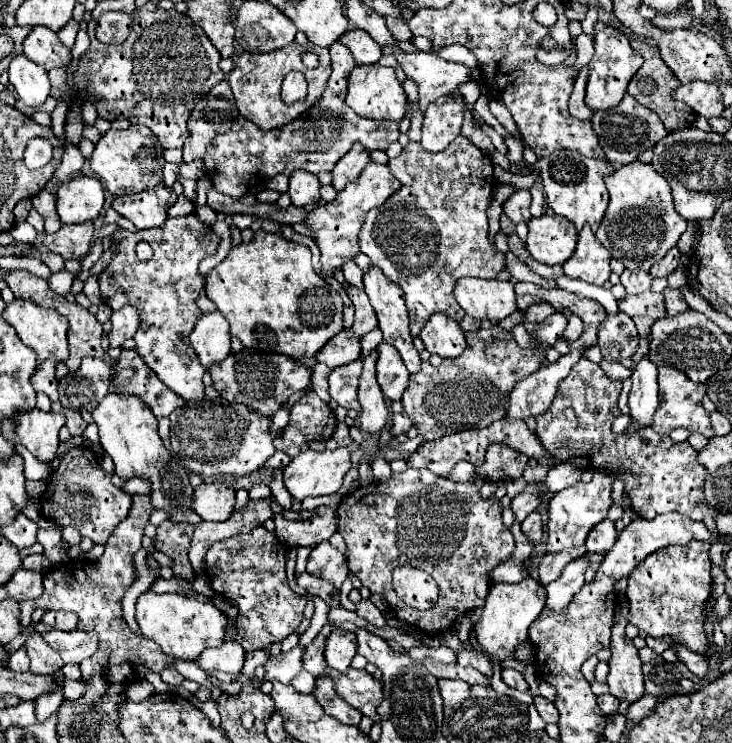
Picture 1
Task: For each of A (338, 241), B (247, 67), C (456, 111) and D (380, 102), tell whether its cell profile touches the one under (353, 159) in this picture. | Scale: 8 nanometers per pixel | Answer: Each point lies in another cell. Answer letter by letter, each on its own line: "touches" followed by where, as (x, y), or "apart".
A: touches (357, 178)
B: apart
C: apart
D: apart

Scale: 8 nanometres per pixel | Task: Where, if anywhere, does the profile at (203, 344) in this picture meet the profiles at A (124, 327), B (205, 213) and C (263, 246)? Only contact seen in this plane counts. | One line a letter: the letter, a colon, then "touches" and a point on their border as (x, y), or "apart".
A: apart
B: apart
C: touches (226, 320)

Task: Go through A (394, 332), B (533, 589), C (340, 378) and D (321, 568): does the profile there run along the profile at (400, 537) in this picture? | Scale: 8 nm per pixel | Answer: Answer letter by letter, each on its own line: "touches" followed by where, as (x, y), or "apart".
A: apart
B: touches (486, 595)
C: apart
D: touches (347, 563)

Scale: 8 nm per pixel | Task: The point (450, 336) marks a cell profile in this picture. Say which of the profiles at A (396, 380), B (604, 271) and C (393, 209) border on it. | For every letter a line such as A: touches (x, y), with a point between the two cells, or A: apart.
A: apart
B: apart
C: touches (433, 314)

